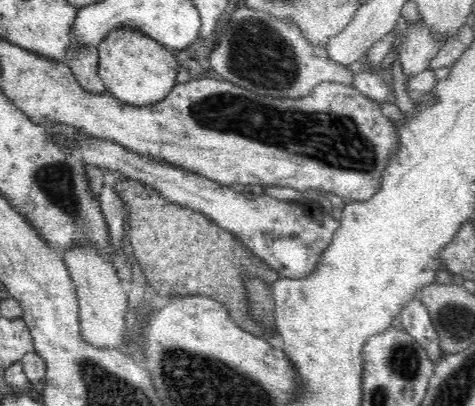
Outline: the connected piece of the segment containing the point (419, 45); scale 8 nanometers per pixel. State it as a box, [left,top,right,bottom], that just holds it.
[399,20,445,79]

